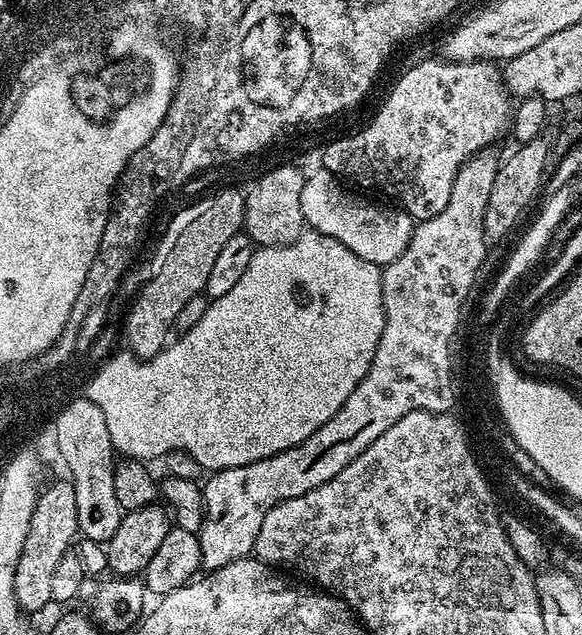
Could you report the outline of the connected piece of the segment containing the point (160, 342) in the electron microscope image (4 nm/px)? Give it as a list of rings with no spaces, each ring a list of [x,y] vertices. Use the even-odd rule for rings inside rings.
[[[215,190],[207,199],[175,213],[166,231],[170,244],[159,249],[154,259],[154,276],[143,285],[142,292],[135,297],[126,315],[129,354],[138,359],[150,359],[162,352],[175,330],[174,322],[180,309],[189,298],[205,292],[208,273],[212,273],[216,256],[228,240],[240,234],[244,221],[245,202],[233,191],[221,194]]]

